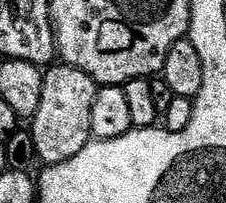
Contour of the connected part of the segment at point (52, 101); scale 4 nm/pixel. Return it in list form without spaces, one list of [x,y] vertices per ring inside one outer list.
[[[55,64],[45,69],[40,83],[40,99],[35,114],[31,115],[32,146],[44,164],[70,160],[90,141],[90,104],[98,84],[86,72],[67,64]]]

